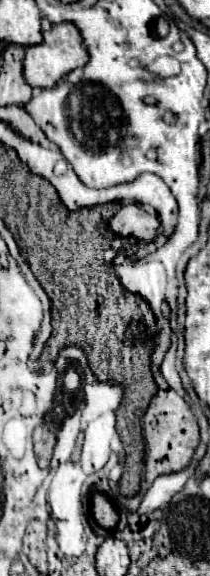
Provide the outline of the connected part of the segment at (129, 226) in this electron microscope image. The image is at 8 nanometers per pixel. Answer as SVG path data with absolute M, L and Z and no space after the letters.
M125 204L109 222L117 236L133 236L151 242L161 234L161 222L155 214L147 214L137 204Z

